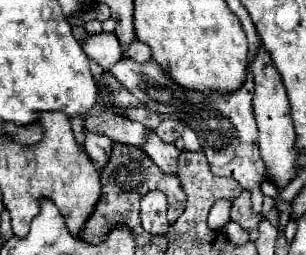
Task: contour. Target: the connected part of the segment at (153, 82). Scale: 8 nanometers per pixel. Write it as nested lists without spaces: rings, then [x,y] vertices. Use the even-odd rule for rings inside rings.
[[[122,59],[114,67],[110,67],[110,73],[136,95],[140,103],[150,107],[152,111],[158,111],[162,115],[174,115],[184,125],[196,131],[202,151],[206,153],[206,159],[210,163],[210,169],[214,175],[220,177],[232,177],[236,179],[244,189],[252,193],[252,211],[260,215],[262,211],[262,193],[260,193],[260,181],[266,179],[266,169],[258,153],[258,129],[252,115],[252,95],[254,95],[254,81],[250,73],[250,65],[246,71],[246,81],[240,89],[232,93],[220,93],[220,91],[192,91],[184,87],[176,87],[174,81],[156,65],[154,59],[146,63],[138,63],[132,59]]]

